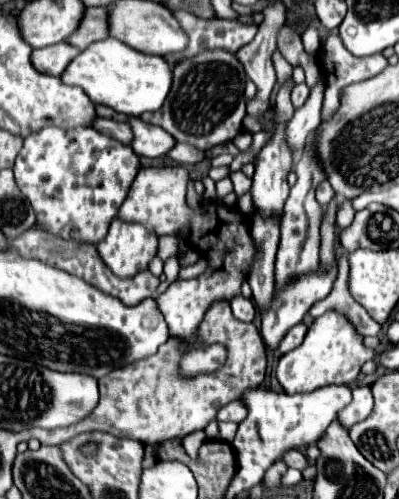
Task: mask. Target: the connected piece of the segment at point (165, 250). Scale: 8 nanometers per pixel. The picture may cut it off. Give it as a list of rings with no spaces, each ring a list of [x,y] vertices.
[[[160,236],[160,246],[158,246],[158,256],[162,260],[174,256],[178,252],[178,240],[176,236]]]

